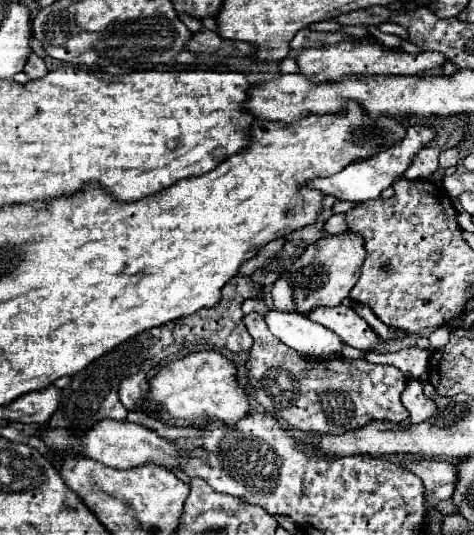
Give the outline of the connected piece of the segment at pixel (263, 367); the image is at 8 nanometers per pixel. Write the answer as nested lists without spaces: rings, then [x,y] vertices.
[[[257,312],[245,315],[245,326],[253,338],[247,360],[247,378],[259,406],[275,406],[269,414],[285,420],[289,428],[339,434],[369,424],[371,420],[403,422],[409,418],[399,396],[407,386],[407,378],[389,364],[369,364],[343,356],[327,360],[311,360],[299,356],[287,344],[279,342]]]

